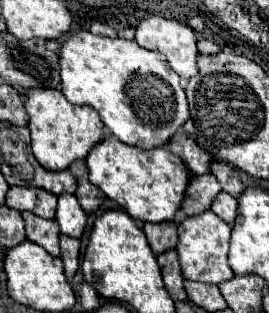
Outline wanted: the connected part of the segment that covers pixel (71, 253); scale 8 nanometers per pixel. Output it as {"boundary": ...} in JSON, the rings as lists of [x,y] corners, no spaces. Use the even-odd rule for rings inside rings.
{"boundary":[[[60,235],[60,259],[64,261],[64,275],[68,279],[74,277],[78,269],[78,257],[80,257],[80,241],[68,235]]]}

